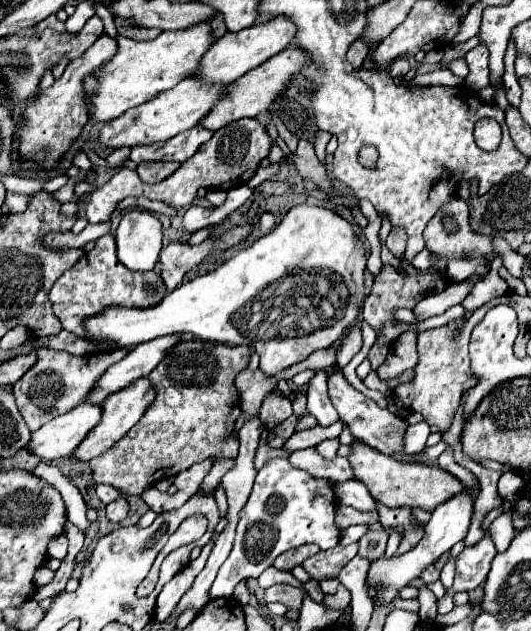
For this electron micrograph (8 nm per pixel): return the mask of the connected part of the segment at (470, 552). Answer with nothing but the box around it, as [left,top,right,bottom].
[438,535,496,614]

